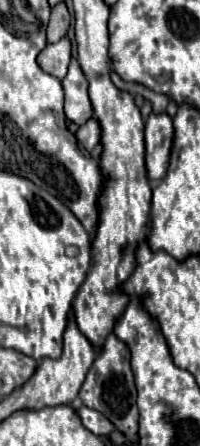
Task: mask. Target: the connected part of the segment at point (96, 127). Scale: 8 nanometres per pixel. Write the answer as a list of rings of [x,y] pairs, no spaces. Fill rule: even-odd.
[[[90,118],[84,126],[80,126],[80,130],[76,132],[76,138],[78,142],[86,148],[86,150],[94,150],[98,144],[100,144],[100,138],[102,138],[102,130],[100,130],[100,124],[96,118]]]

